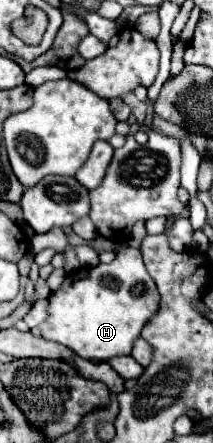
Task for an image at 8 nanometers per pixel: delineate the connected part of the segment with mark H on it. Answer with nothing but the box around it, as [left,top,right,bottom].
[41,247,159,361]

